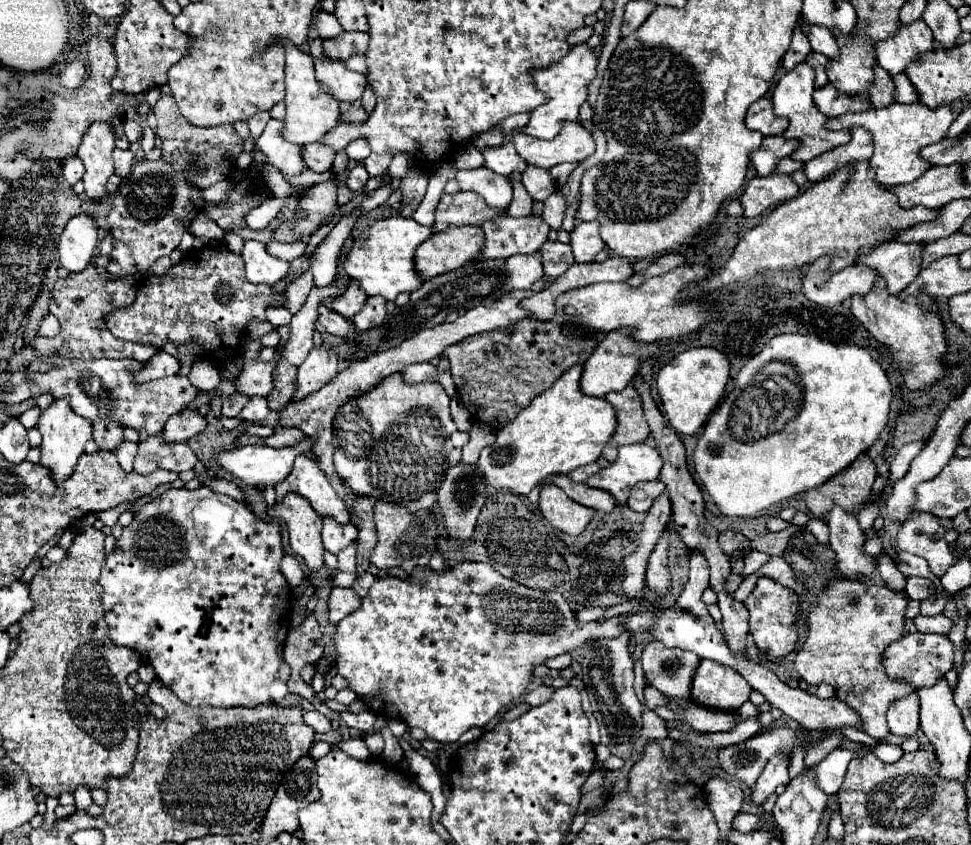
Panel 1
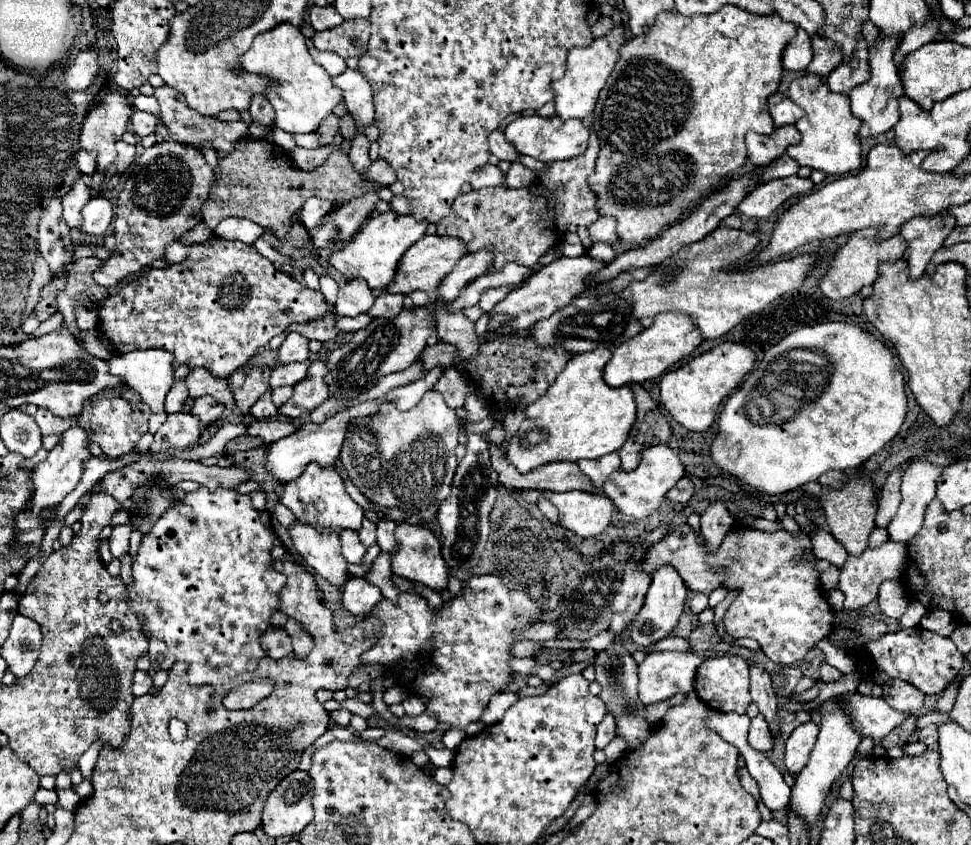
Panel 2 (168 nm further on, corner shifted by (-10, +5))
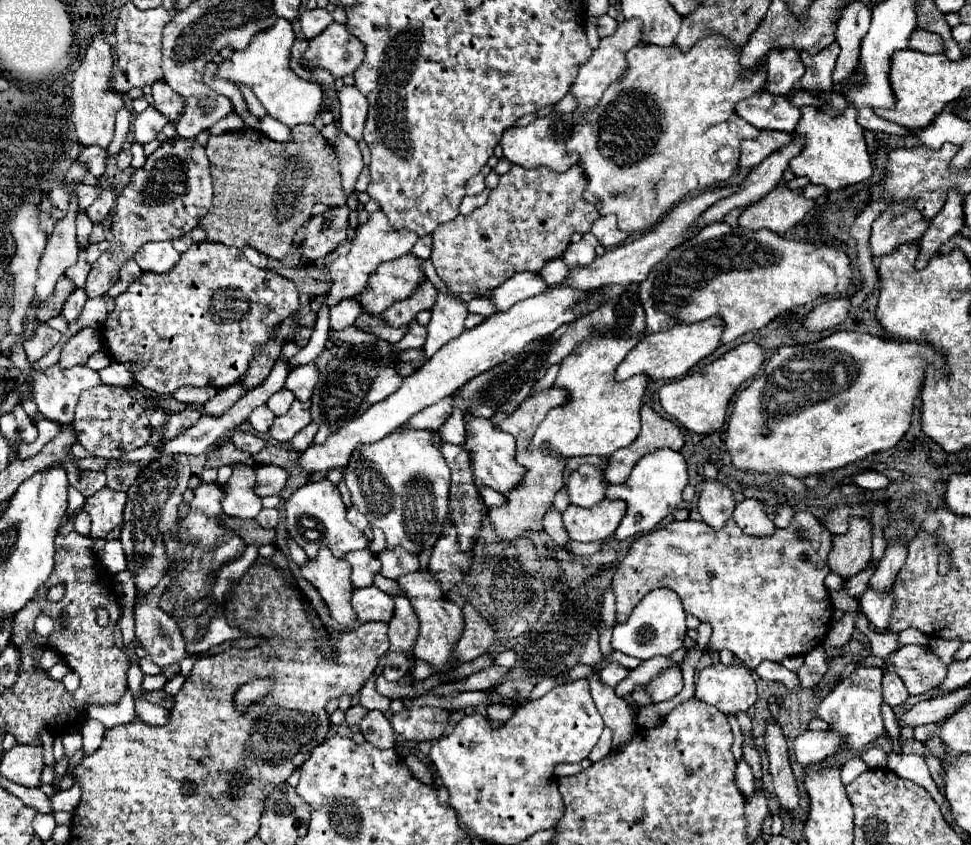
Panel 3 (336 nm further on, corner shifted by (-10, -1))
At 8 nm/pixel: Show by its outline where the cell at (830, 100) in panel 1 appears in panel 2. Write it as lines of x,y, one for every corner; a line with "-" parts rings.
861,39
857,41
857,49
853,53
853,57
847,63
837,65
831,75
827,77
827,85
835,91
835,93
849,93
849,89
853,89
859,83
865,83
869,79
869,65
867,65
867,41

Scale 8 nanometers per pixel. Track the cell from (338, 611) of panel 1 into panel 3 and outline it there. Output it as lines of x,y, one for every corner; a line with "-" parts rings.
377,587
355,589
351,605
357,613
359,623
367,621
389,621
393,615
393,601
387,593
379,591

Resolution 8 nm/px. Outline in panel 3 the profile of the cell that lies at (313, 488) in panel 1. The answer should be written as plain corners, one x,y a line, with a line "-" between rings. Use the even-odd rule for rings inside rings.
309,481
307,485
293,491
293,495
285,501
285,519
289,535
305,549
305,553
313,559
321,547
329,547
335,557
345,557
347,551
357,551
367,547
367,537
347,521
347,507
341,501
339,489
329,481
-
307,529
319,531
319,539
307,539

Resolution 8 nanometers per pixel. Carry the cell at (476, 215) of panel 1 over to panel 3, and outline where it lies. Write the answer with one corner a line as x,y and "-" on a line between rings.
579,163
565,173
549,171
547,167
525,169
521,165
513,165
513,169
503,175
503,185
497,185
497,189
491,191
483,207
475,209
469,215
457,215
453,221
433,231
431,261
437,269
437,275
453,293
485,295
487,291
499,287
503,281
507,281
515,273
521,273
521,271
539,273
539,269
547,261
563,257
565,249
571,243
573,233
589,233
591,225
601,217
599,211
583,199
585,187
587,187
587,179

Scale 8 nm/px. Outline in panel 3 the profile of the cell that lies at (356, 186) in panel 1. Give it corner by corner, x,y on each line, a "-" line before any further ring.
343,85
339,91
341,101
341,131
355,141
363,139
363,127
367,119
367,99
357,91
355,85

